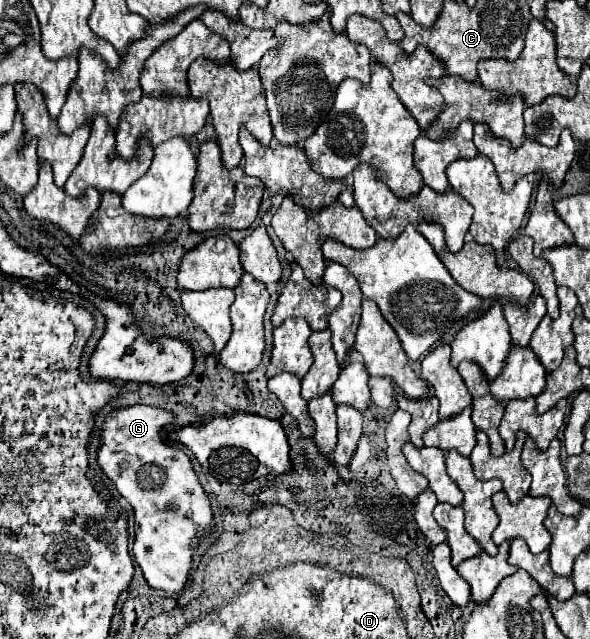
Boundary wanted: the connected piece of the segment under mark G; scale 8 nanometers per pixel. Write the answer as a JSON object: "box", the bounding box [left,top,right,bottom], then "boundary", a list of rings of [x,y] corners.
{"box":[97,406,213,592],"boundary":[[[127,406],[115,408],[111,414],[105,416],[101,426],[101,444],[97,448],[97,462],[105,476],[115,484],[119,494],[133,506],[135,510],[135,542],[133,542],[133,556],[143,576],[151,588],[165,590],[165,592],[179,592],[187,580],[187,572],[191,568],[191,558],[195,554],[195,546],[199,544],[199,532],[211,528],[213,512],[203,492],[189,456],[167,444],[161,436],[161,428],[173,420],[171,412],[153,408],[153,406]]]}

